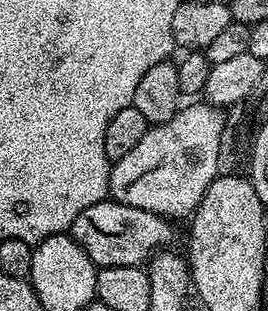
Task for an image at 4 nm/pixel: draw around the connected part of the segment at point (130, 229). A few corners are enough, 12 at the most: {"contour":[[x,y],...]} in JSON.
{"contour":[[105,200],[71,236],[98,268],[144,266],[172,243],[163,214]]}

